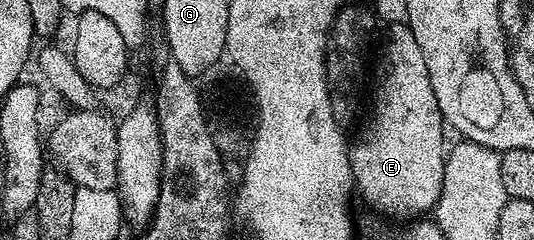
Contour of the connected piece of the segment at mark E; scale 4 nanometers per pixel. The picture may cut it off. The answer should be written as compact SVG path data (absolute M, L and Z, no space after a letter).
M394 23L389 26L390 29L386 33L386 46L382 49L382 58L378 61L378 70L373 70L372 73L372 81L374 77L374 110L370 113L370 122L366 125L366 130L363 131L362 134L358 137L358 142L351 144L349 146L350 150L350 170L352 171L352 175L354 176L353 188L356 190L357 196L358 193L363 197L364 200L367 201L368 204L371 205L372 208L375 209L378 213L383 213L386 217L406 217L402 219L418 219L423 215L429 214L431 210L433 210L434 206L438 204L438 200L440 199L440 187L444 187L444 167L446 166L446 154L448 152L447 145L448 141L445 141L442 138L442 129L444 130L444 114L440 111L440 103L438 102L438 96L436 95L436 91L432 91L432 79L430 78L430 67L424 63L424 51L420 49L420 43L416 43L416 35L412 35L412 31L410 30L410 26L405 23Z

